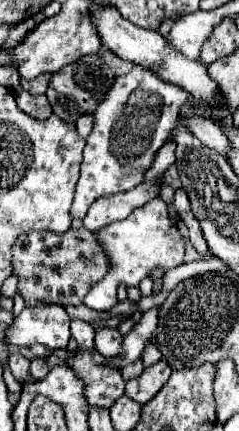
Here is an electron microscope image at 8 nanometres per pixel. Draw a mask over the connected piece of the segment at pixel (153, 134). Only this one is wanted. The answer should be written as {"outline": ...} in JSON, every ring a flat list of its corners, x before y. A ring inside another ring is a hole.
{"outline":[[134,68,128,74,114,78,114,84,96,108,94,128,86,138,82,172,70,208,72,218,84,220,94,200,132,190,144,180,156,152,172,138,172,132,178,126,178,104,186,98,186,92,162,84,162,80,150,76,146,68]]}

